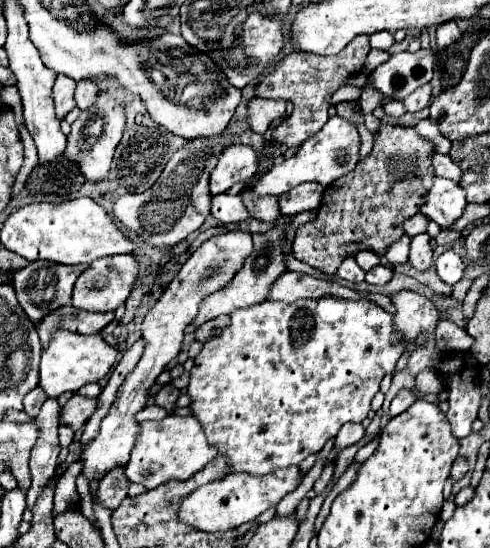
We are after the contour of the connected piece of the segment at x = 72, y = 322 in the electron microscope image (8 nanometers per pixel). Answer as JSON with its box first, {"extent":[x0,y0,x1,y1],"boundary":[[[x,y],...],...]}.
{"extent":[36,307,114,347],"boundary":[[[60,307],[60,311],[54,311],[52,315],[48,315],[48,319],[42,319],[42,323],[36,325],[42,347],[48,347],[52,335],[58,329],[66,329],[72,333],[80,333],[80,335],[92,335],[92,333],[100,333],[110,321],[114,321],[114,313],[88,313],[76,307]]]}

